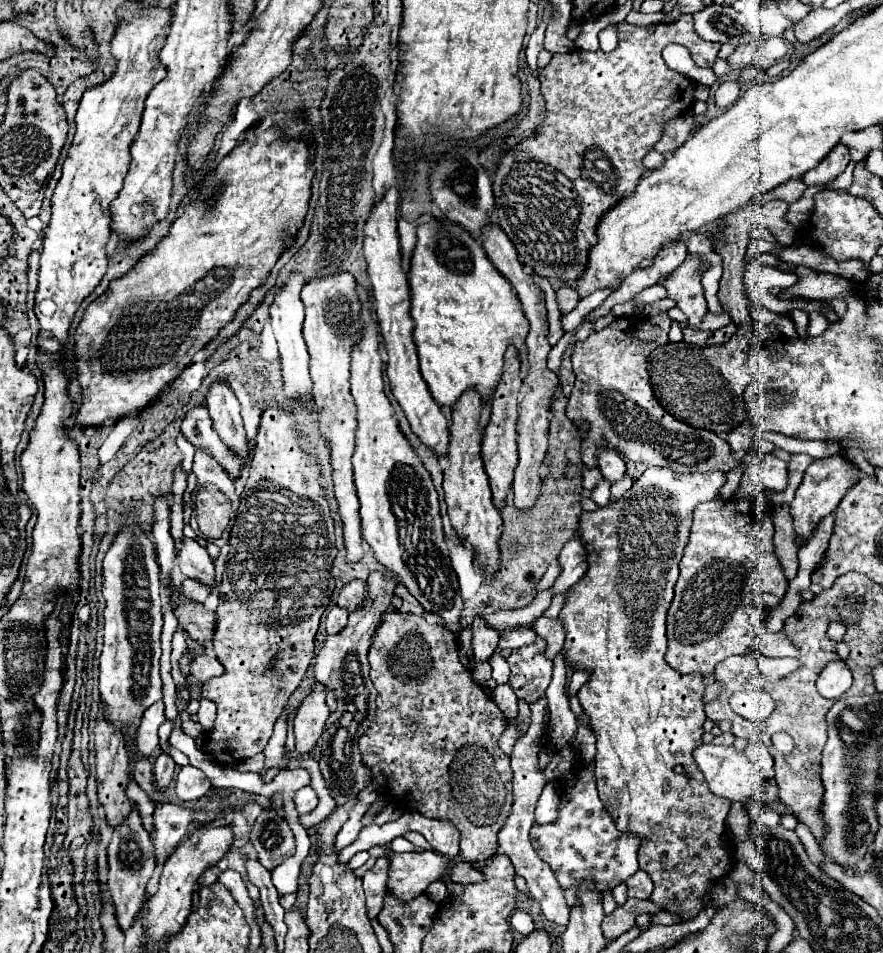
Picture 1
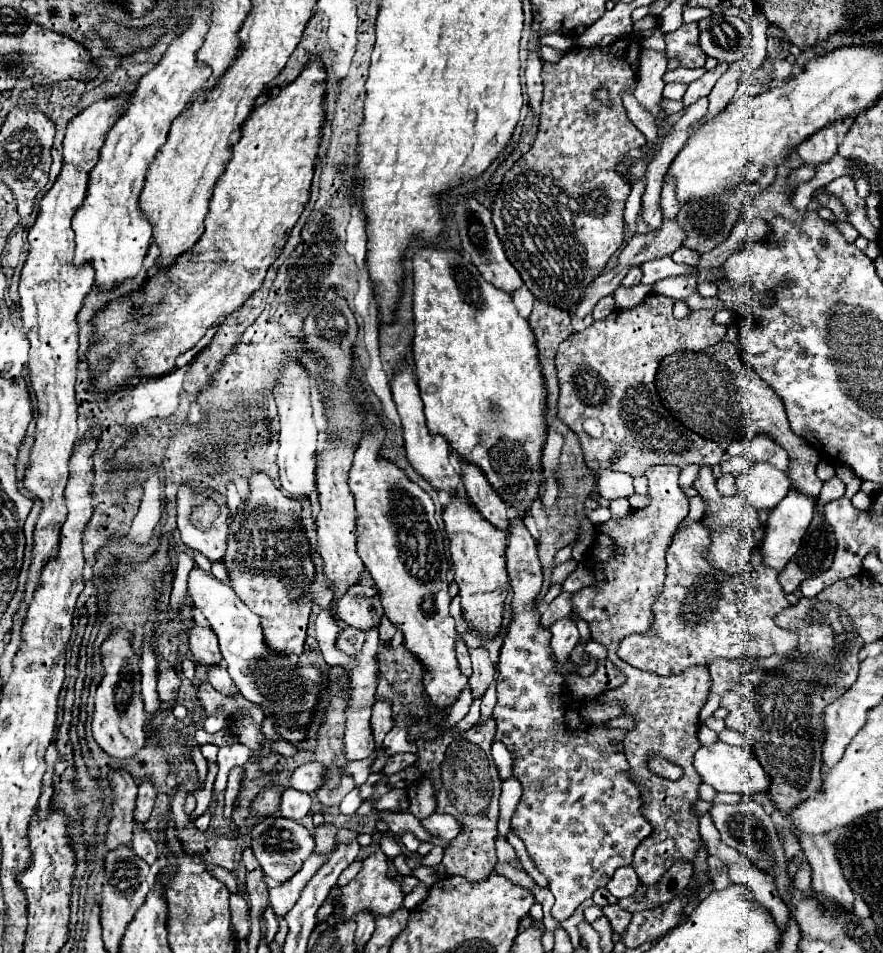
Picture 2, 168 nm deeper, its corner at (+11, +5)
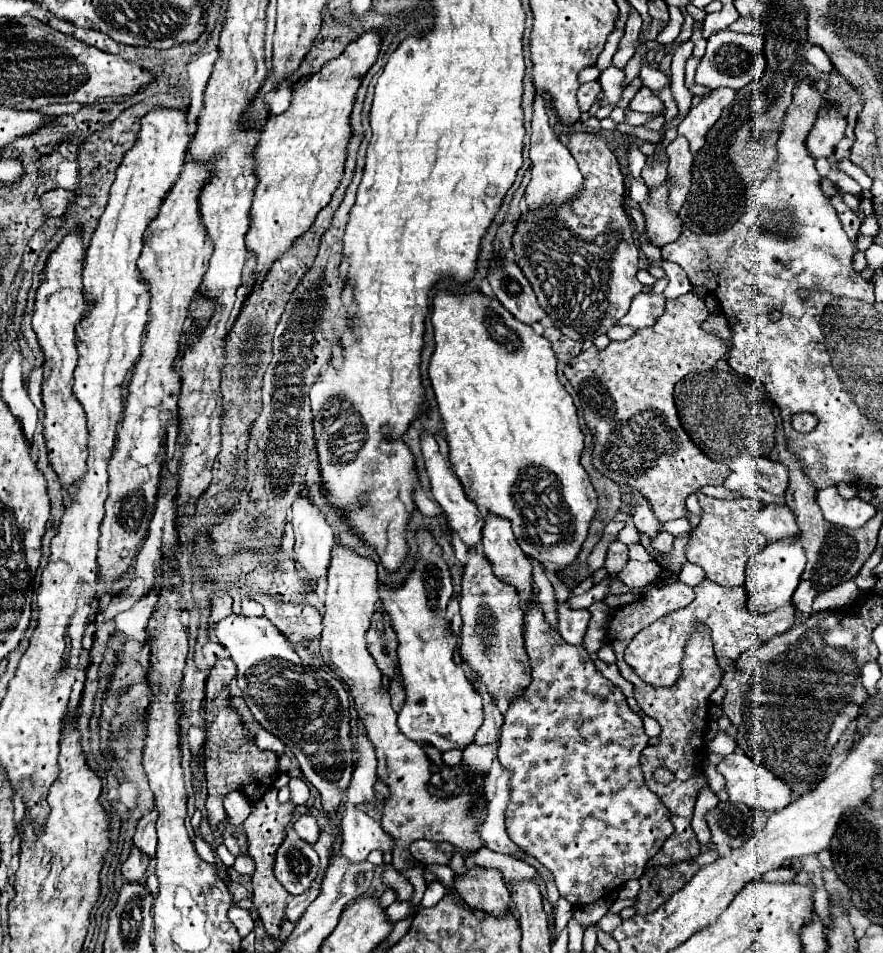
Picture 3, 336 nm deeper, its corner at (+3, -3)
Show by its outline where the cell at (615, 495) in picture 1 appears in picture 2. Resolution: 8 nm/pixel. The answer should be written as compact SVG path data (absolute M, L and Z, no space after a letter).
M613 499L613 501L609 501L609 509L611 509L611 513L613 513L613 517L623 517L623 515L627 515L629 513L629 509L631 509L631 505L629 505L629 501L627 499Z

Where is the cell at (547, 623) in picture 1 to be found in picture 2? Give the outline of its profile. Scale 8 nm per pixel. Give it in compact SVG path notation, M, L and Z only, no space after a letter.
M561 593L557 599L553 599L553 603L541 615L541 627L549 629L557 619L567 617L569 613L571 613L571 595L569 593Z

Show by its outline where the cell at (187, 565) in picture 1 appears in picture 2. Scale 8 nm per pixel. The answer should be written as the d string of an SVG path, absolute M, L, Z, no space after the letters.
M193 567L189 573L189 597L203 611L211 629L217 633L227 671L241 695L265 707L265 717L275 723L275 729L283 739L303 741L305 725L309 723L309 717L317 703L321 671L317 667L311 667L311 673L291 671L289 657L275 655L269 651L269 647L265 647L257 615L251 613L249 607L245 607L235 595L235 591L227 583L219 581L213 573L203 571L201 567Z

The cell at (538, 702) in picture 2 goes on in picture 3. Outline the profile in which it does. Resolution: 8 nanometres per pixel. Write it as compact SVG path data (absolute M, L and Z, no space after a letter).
M537 601L531 603L525 613L525 649L529 655L533 679L531 679L531 685L527 687L527 691L509 705L509 711L505 713L505 723L501 729L501 743L499 743L499 763L503 765L503 769L507 769L511 773L511 785L509 785L511 801L505 811L505 825L507 825L507 833L509 833L511 841L515 841L525 853L535 857L541 865L545 865L553 873L553 879L555 879L555 885L557 885L561 897L565 897L573 907L581 907L581 905L599 901L605 893L619 889L629 879L639 879L643 875L649 859L663 847L665 839L673 833L673 825L669 821L669 809L661 803L661 799L653 791L649 791L649 787L645 785L645 779L643 779L639 755L649 745L649 737L643 731L643 719L627 707L627 701L625 701L625 695L621 693L621 689L615 687L609 679L605 679L595 669L595 665L583 645L565 643L565 639L545 623L543 611Z

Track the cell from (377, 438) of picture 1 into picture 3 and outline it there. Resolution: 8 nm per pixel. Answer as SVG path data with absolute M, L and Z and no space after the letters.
M425 529L419 531L417 541L421 555L407 583L401 589L379 585L383 607L399 639L399 665L407 691L405 705L399 711L399 729L411 739L429 741L439 751L465 749L475 741L475 733L483 723L483 701L463 669L453 663L457 637L449 635L449 623L445 619L445 607L453 587L449 567L441 557L441 547Z

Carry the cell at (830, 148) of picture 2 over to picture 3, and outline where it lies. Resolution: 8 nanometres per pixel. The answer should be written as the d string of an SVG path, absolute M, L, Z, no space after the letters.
M825 101L825 105L817 113L817 121L807 137L807 149L813 159L829 157L835 151L835 145L845 135L845 115L841 113L841 105L835 101Z

